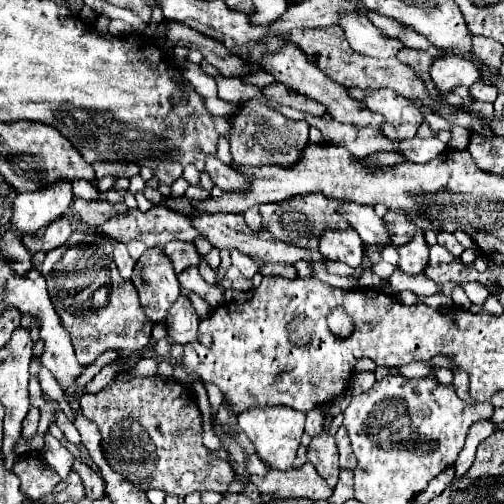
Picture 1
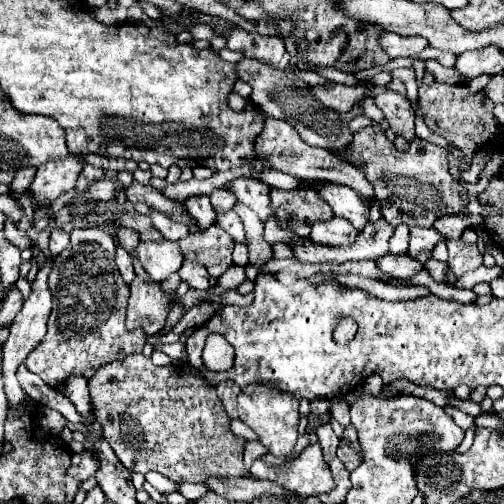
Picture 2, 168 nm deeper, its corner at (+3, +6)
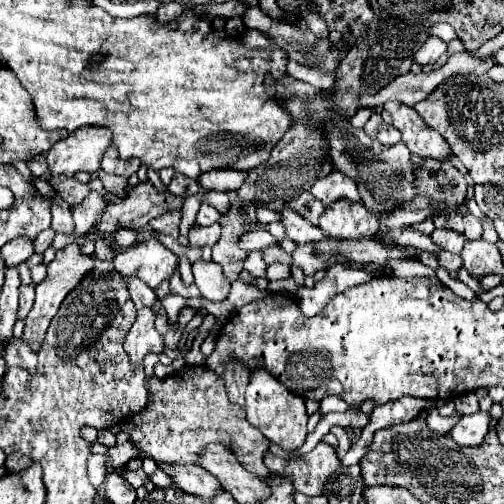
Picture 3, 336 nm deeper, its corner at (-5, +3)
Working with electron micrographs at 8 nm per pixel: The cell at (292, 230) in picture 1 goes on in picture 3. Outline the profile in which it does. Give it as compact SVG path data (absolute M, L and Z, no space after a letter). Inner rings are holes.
M308 191L300 193L296 199L288 201L286 205L288 205L288 209L296 211L300 217L308 219L312 225L316 225L316 223L318 223L318 217L320 217L320 215L322 215L322 211L324 211L324 205L322 205L318 199L314 199Z

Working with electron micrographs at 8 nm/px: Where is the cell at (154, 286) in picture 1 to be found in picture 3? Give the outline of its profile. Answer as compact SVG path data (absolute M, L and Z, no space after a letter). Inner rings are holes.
M144 307L138 311L138 317L126 335L124 351L128 353L134 367L140 365L140 361L148 353L162 353L164 351L162 335L154 329L154 311L152 309Z

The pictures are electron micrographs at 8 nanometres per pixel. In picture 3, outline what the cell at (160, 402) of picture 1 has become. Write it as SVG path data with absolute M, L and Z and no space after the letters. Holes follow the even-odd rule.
M186 367L166 379L148 381L154 399L128 423L122 431L132 435L132 443L140 449L140 457L152 457L156 463L196 463L196 455L204 445L212 441L234 443L234 453L246 471L252 471L260 479L268 475L262 457L270 447L270 441L246 421L244 407L230 403L224 381L210 367Z

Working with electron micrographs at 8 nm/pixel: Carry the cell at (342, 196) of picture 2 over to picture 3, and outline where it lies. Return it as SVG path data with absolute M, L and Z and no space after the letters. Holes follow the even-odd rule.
M332 171L330 175L322 177L320 181L314 183L314 187L310 189L310 193L320 199L324 205L330 205L334 203L336 199L350 199L350 201L360 201L360 195L358 195L358 189L356 189L356 183L340 173L340 171Z

